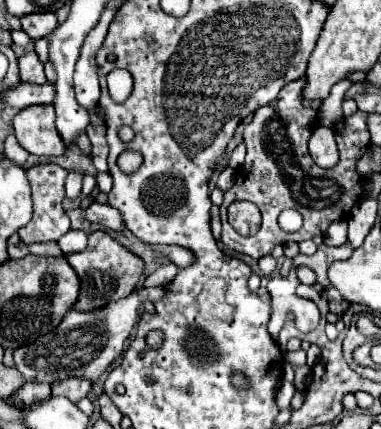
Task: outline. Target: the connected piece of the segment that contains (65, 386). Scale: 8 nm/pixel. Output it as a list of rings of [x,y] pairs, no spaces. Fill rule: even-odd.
[[[76,377],[62,379],[62,381],[52,383],[52,395],[64,395],[72,403],[76,403],[78,399],[82,399],[82,397],[88,395],[90,387],[92,387],[92,381],[90,379],[80,379],[80,377],[78,379]]]

